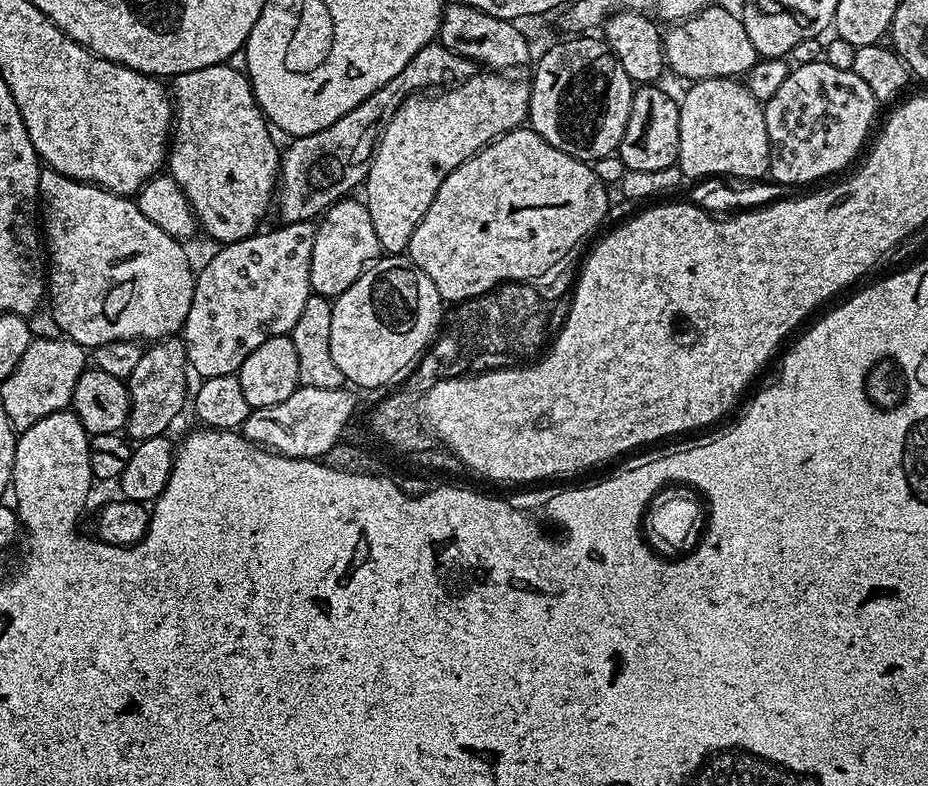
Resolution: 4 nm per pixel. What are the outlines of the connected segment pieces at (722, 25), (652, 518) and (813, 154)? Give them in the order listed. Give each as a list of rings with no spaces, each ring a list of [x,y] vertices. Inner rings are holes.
[[[710,4],[689,20],[681,20],[680,23],[671,25],[667,31],[662,36],[667,71],[681,76],[687,82],[719,76],[740,78],[752,69],[758,59],[754,42],[750,42],[750,34],[746,34],[743,19],[737,13],[735,16],[728,8]]]
[[[678,480],[667,482],[656,487],[656,492],[644,500],[644,508],[640,508],[641,518],[639,518],[638,531],[636,535],[644,550],[652,553],[658,562],[681,561],[686,553],[694,550],[700,545],[702,538],[708,535],[711,529],[711,511],[708,503],[708,496],[697,484]]]
[[[823,59],[809,64],[795,65],[789,71],[786,82],[782,82],[774,98],[764,104],[766,134],[770,142],[768,166],[770,176],[775,183],[783,186],[790,184],[812,184],[831,172],[840,172],[860,152],[864,139],[868,136],[868,127],[876,116],[878,101],[870,94],[870,86],[858,78],[852,70],[838,70],[825,64]]]

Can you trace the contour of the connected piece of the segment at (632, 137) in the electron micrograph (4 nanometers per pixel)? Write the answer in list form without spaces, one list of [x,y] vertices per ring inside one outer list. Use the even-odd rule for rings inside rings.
[[[655,83],[637,87],[630,102],[630,116],[622,134],[618,155],[627,170],[666,170],[680,158],[680,105],[677,97],[656,88]]]

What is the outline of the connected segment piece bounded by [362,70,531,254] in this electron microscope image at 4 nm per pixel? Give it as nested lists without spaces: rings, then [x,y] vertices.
[[[481,71],[481,76],[472,76],[461,84],[453,86],[449,92],[437,91],[435,94],[417,94],[409,96],[401,104],[399,110],[388,119],[388,125],[376,143],[376,153],[372,155],[372,165],[364,178],[362,192],[365,192],[370,222],[374,222],[374,234],[378,236],[381,249],[388,254],[407,253],[408,243],[426,210],[430,210],[430,202],[434,202],[434,194],[438,194],[438,186],[446,182],[446,178],[462,162],[466,162],[475,152],[480,152],[507,132],[513,132],[529,119],[528,103],[530,102],[529,81],[511,80],[511,75],[497,74],[495,71]]]

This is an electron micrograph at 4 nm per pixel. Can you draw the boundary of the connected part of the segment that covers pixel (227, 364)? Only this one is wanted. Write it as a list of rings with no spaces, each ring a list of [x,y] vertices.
[[[299,220],[293,224],[279,226],[273,232],[257,231],[256,235],[248,236],[245,240],[239,240],[233,244],[225,244],[217,247],[217,252],[204,264],[204,269],[195,273],[196,285],[194,286],[194,298],[190,302],[190,314],[186,318],[182,329],[182,339],[184,342],[184,352],[188,355],[188,368],[193,373],[197,372],[197,377],[207,378],[210,376],[230,376],[239,373],[242,362],[262,342],[266,342],[275,336],[287,336],[291,333],[294,322],[298,322],[298,314],[302,314],[302,306],[306,306],[306,298],[313,295],[312,283],[310,282],[310,258],[314,250],[314,238],[316,237],[316,224],[311,220]]]

